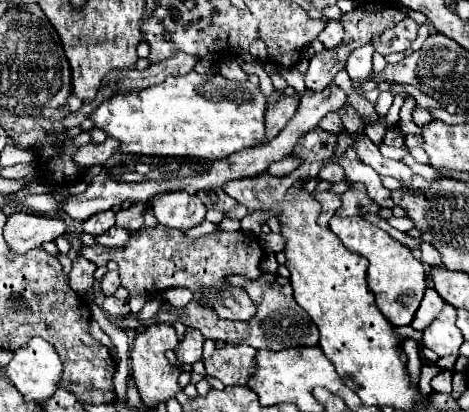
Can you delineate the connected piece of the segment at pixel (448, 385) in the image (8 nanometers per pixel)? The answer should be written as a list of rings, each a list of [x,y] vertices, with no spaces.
[[[440,371],[438,375],[434,375],[434,377],[432,377],[430,385],[432,385],[432,389],[434,389],[434,391],[450,393],[450,391],[452,391],[452,373],[450,373],[450,371]]]

